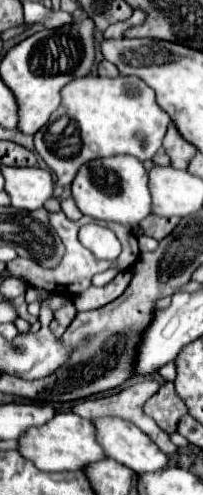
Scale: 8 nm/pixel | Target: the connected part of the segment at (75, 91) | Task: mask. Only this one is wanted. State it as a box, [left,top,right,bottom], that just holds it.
[34,75,170,187]

